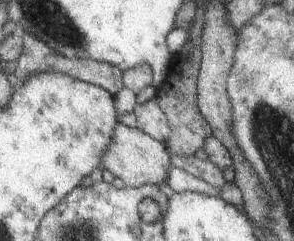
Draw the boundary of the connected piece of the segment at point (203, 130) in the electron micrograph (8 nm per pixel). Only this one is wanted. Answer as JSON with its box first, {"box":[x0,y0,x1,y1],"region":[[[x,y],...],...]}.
{"box":[156,39,212,156],"region":[[[191,39],[185,46],[172,57],[172,65],[169,69],[166,81],[162,87],[158,88],[156,93],[156,103],[158,108],[166,117],[171,135],[166,141],[167,153],[172,156],[185,154],[186,156],[194,156],[196,152],[203,149],[205,140],[212,135],[211,128],[204,120],[204,117],[197,109],[197,75],[199,73],[199,64],[201,49],[199,49]]]}

